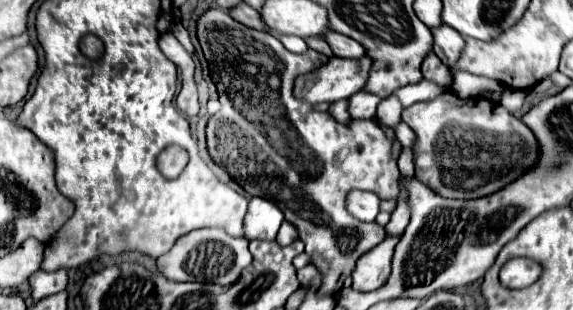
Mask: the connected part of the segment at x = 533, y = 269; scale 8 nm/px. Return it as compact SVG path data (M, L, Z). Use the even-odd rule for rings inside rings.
M510 259L500 269L500 281L510 289L522 289L534 283L540 275L542 267L532 259Z

